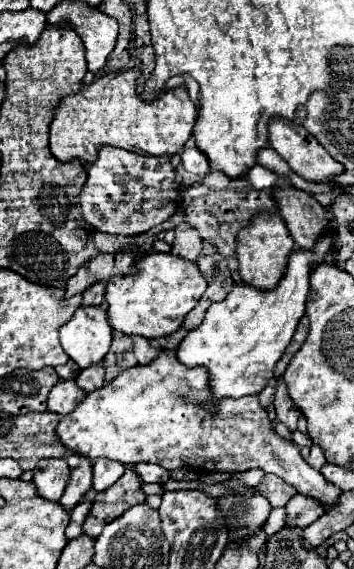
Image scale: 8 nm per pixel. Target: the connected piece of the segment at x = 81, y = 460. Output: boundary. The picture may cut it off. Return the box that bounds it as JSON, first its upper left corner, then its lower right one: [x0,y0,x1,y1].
[61,452,93,510]

